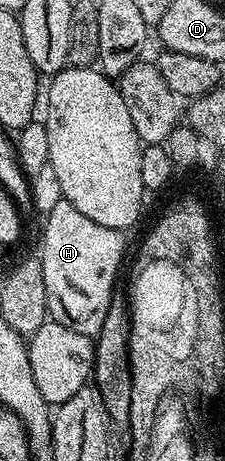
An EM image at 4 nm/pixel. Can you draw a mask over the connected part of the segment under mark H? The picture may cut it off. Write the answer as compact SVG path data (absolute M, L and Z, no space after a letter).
M57 200L44 218L44 235L40 238L38 257L42 264L42 276L46 280L46 304L53 322L60 322L74 332L95 336L106 320L106 308L110 308L113 290L117 289L116 277L120 274L120 261L124 258L124 238L121 231L94 224L90 216L78 212L74 204Z

